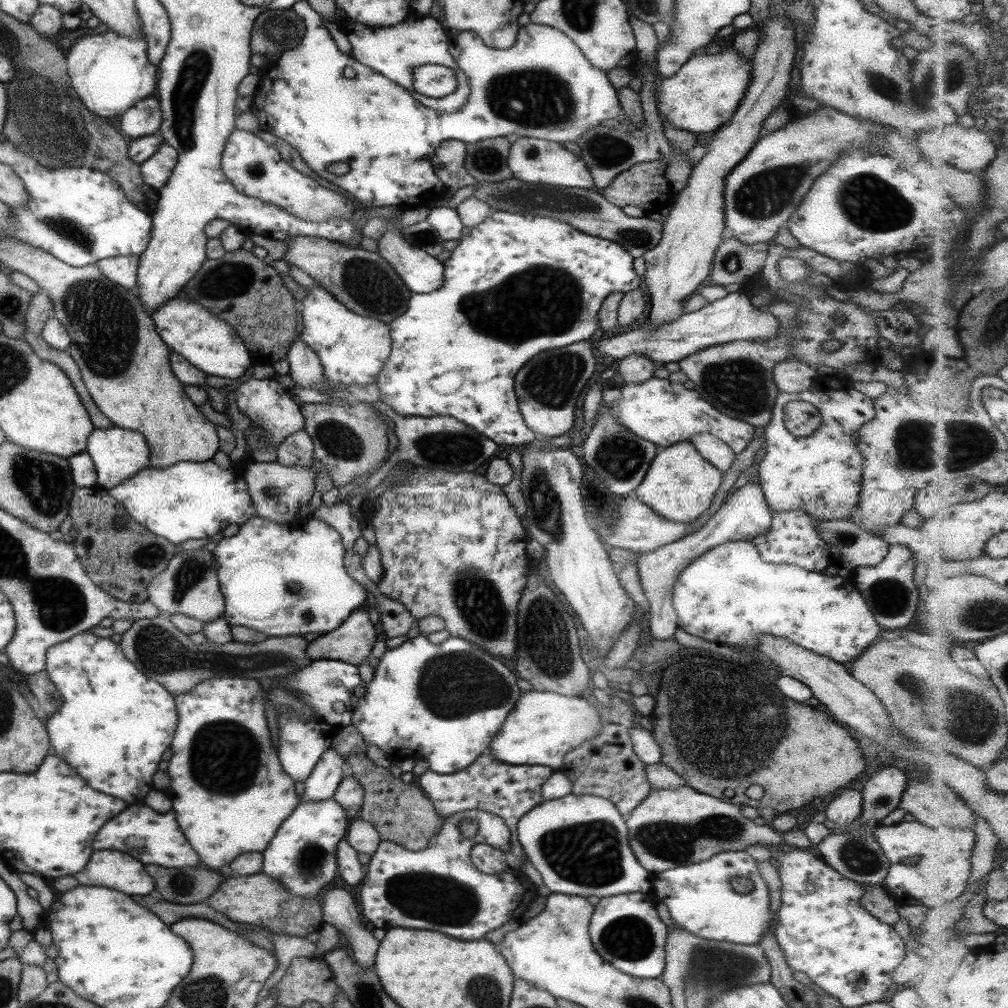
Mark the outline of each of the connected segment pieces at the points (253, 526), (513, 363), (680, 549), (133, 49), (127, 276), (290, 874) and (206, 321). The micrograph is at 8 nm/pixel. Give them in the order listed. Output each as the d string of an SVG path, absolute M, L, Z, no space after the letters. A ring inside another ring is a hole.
M313 516L305 523L283 524L249 517L234 535L222 537L211 553L219 591L223 595L224 615L221 618L229 625L251 628L267 637L303 636L308 632L323 635L366 604L365 589L347 575L343 566L345 549L341 536Z
M491 211L489 216L477 226L470 228L467 235L459 239L459 243L450 251L449 257L443 262L443 282L437 290L428 294L411 293L409 305L401 316L389 323L389 335L392 341L389 357L385 360L379 375L377 376L377 388L379 388L380 402L386 405L394 414L399 416L435 417L449 416L459 422L470 426L475 432L483 434L485 438L493 440L495 444L505 444L501 448L511 449L519 444L527 444L535 438L533 431L529 430L523 422L523 418L518 410L517 398L514 394L514 377L523 367L529 358L536 356L545 350L562 348L577 342L588 340L590 335L597 330L597 311L605 297L611 293L627 293L637 289L642 279L637 277L633 270L633 257L627 254L617 243L599 238L595 235L588 235L575 229L565 221L559 219L543 218L524 211ZM445 372L459 372L463 382L457 388L455 394L433 394L433 388L429 386L429 381Z
M749 483L733 490L725 496L723 503L698 530L675 540L675 542L659 546L653 551L639 554L637 570L639 583L648 601L649 610L645 617L647 632L657 640L671 638L676 629L675 612L671 606L671 587L675 585L677 575L689 565L693 559L705 551L725 542L744 540L749 541L755 536L763 536L771 526L771 511L765 502L758 484Z
M113 31L86 35L73 40L65 50L67 74L81 104L101 118L121 116L137 101L155 92L158 67L147 60L147 45L144 39L129 39Z
M129 254L127 256L115 256L113 258L103 258L98 260L95 265L101 274L111 280L113 284L129 290L137 286L137 264L139 255Z
M333 798L319 802L300 802L278 827L269 845L262 851L260 873L289 891L291 896L318 900L320 892L329 889L337 873L337 844L345 836L347 819Z
M179 296L163 302L150 317L154 322L156 334L161 341L173 352L183 356L189 364L197 366L197 370L205 375L219 378L238 379L249 366L253 366L250 353L245 343L240 339L227 322L219 322L219 318L211 316L211 312L203 310L201 306L187 302Z

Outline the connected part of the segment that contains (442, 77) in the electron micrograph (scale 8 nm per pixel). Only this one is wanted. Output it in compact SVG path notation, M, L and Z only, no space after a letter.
M425 64L411 71L413 90L429 98L443 98L457 88L453 70L437 64Z

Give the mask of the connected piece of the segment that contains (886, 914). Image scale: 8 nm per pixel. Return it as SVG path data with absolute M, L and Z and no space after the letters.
M863 885L863 896L860 898L860 905L869 911L879 922L896 927L895 922L899 920L899 914L895 911L896 902L885 892L881 886Z

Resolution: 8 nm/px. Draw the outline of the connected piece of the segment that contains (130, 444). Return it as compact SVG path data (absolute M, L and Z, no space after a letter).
M121 428L93 429L87 437L85 451L92 460L94 470L96 471L96 484L102 489L109 490L117 483L129 479L139 470L148 467L149 450L145 446L145 440L141 434L133 430L121 430Z

